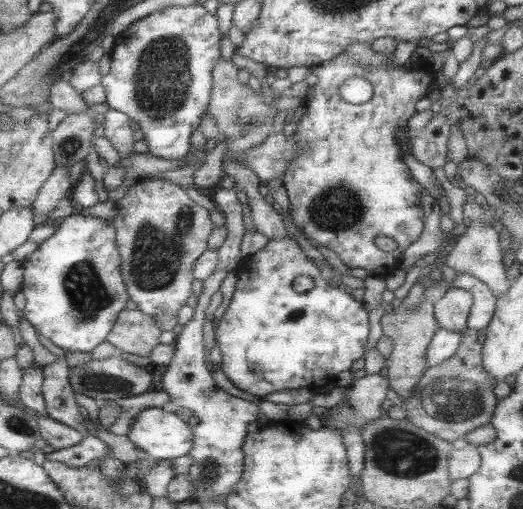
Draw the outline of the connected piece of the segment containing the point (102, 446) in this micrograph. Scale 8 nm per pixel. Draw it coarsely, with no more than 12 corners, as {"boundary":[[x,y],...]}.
{"boundary":[[94,433],[45,458],[82,467],[112,450]]}

